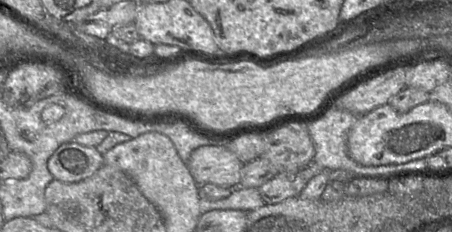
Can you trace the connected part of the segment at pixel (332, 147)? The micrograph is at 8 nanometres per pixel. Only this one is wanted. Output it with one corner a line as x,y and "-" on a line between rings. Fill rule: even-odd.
335,106
329,110
325,116
308,124
307,129
315,148
313,161
324,167
324,170
341,169
350,171
358,176
378,178
382,180
398,174
420,171
422,168
427,167
426,158
412,160
402,164
389,164
381,166
364,166
354,161
348,152
347,139
348,133
357,121
358,117
359,116
356,116
349,111
339,109

